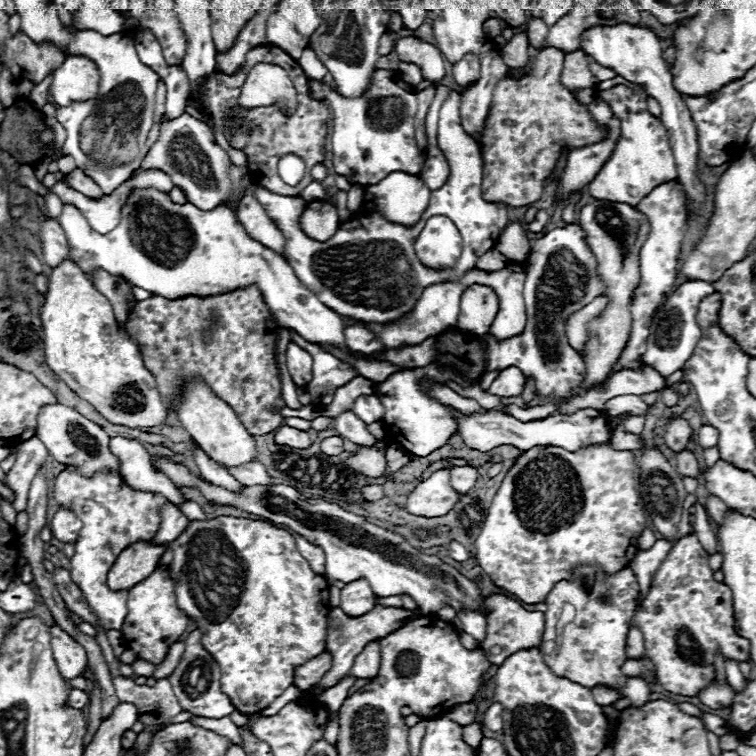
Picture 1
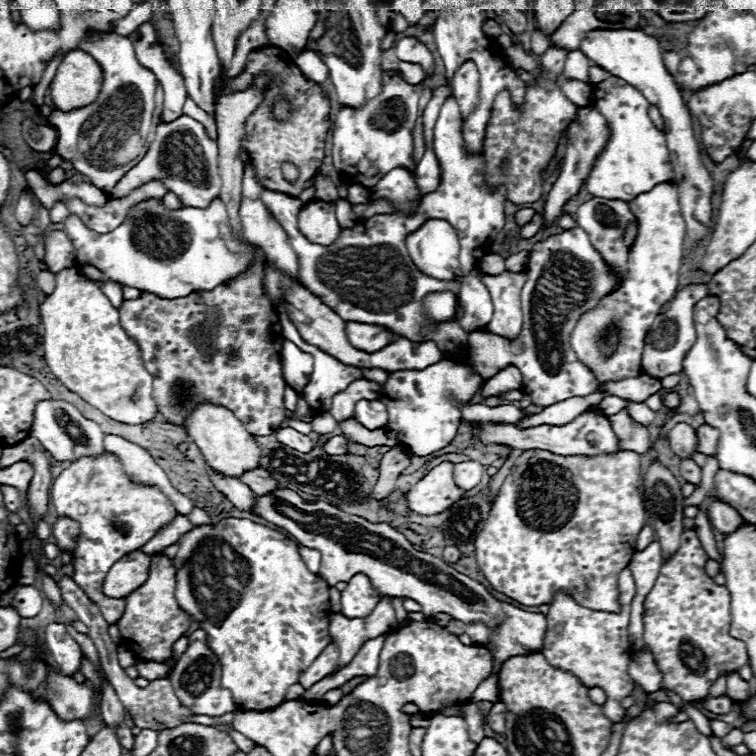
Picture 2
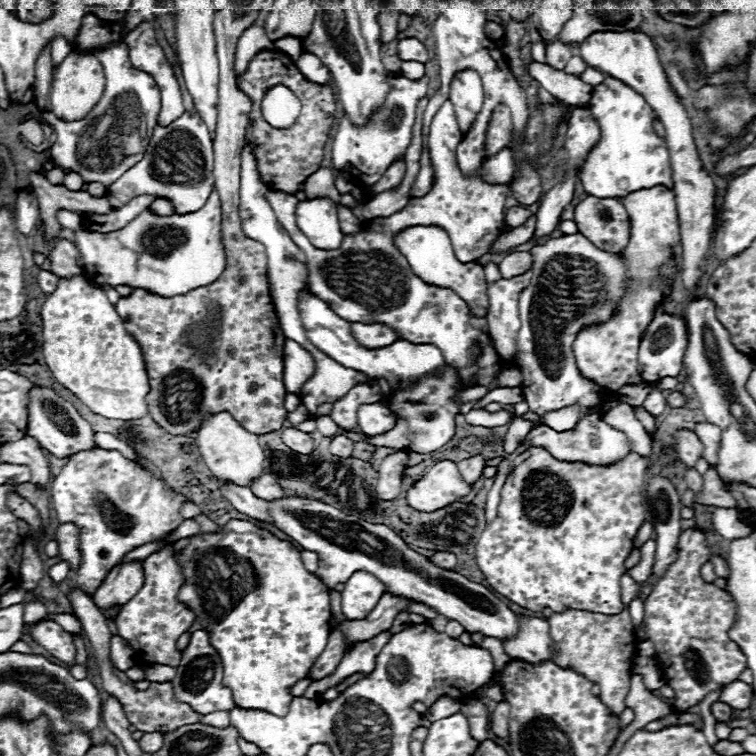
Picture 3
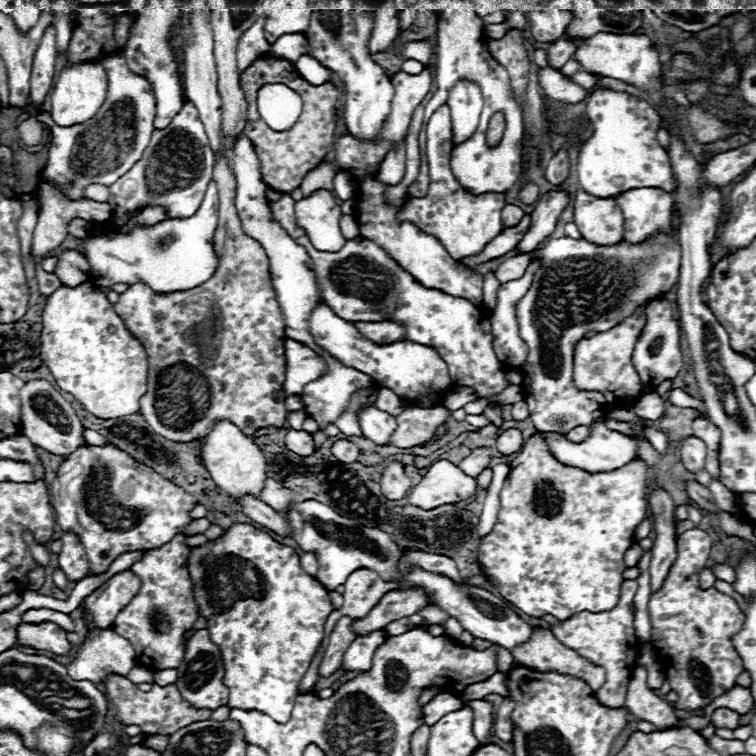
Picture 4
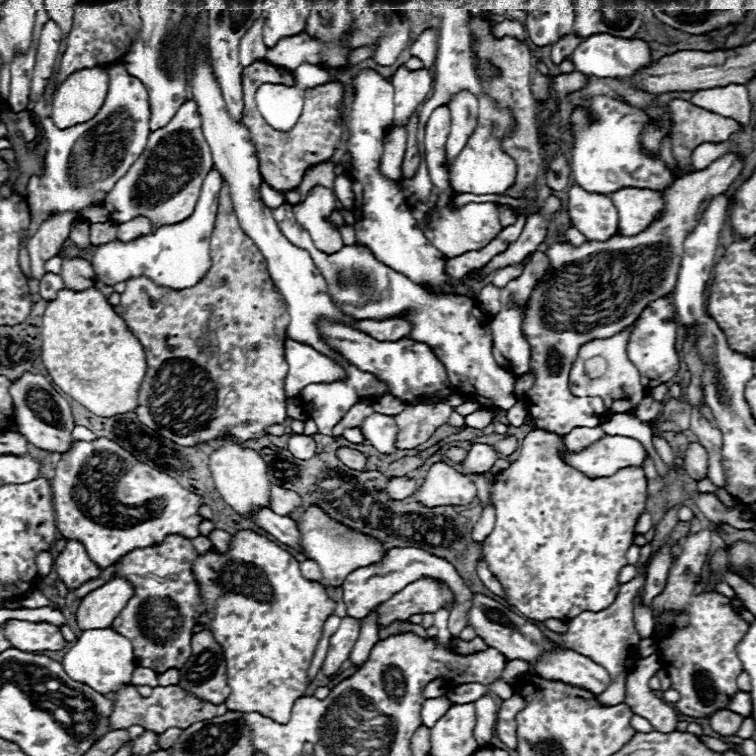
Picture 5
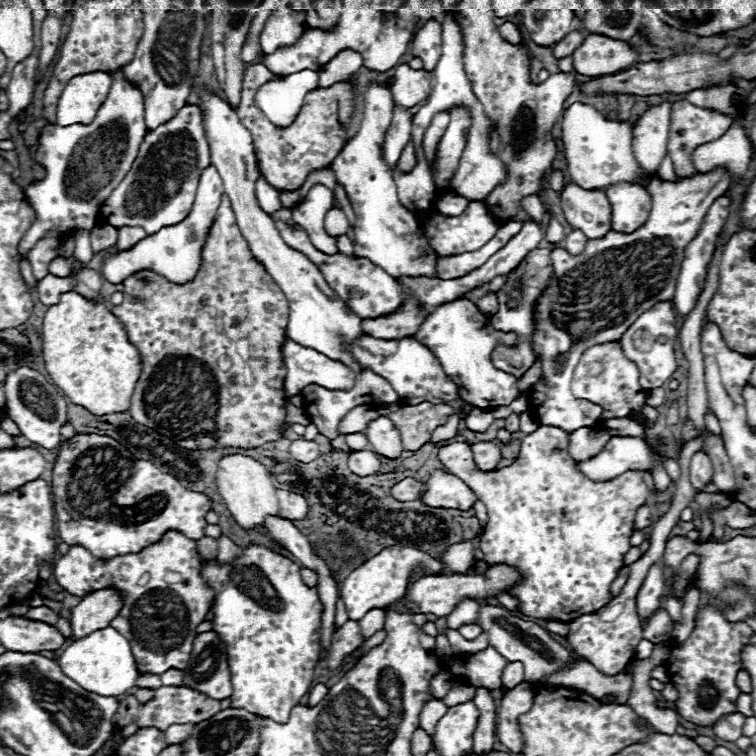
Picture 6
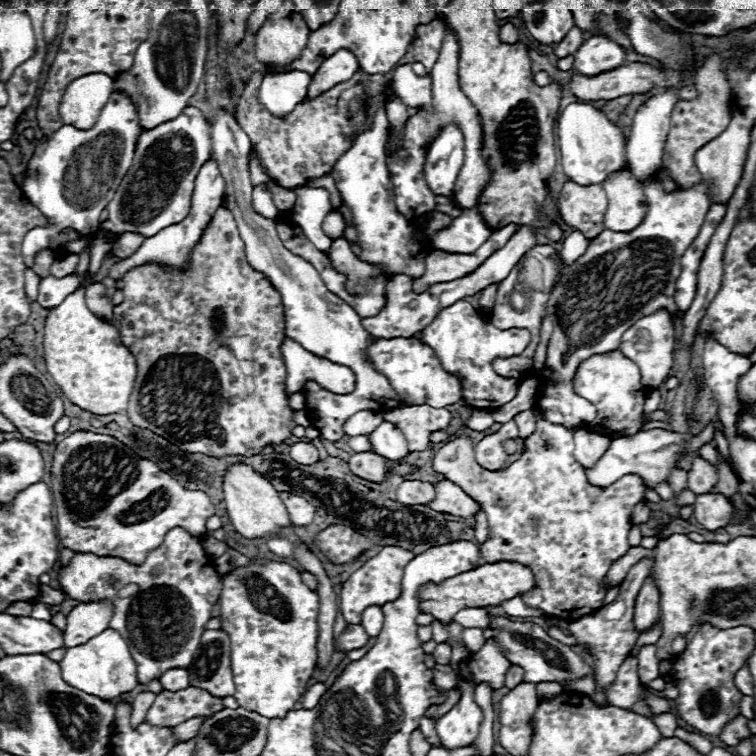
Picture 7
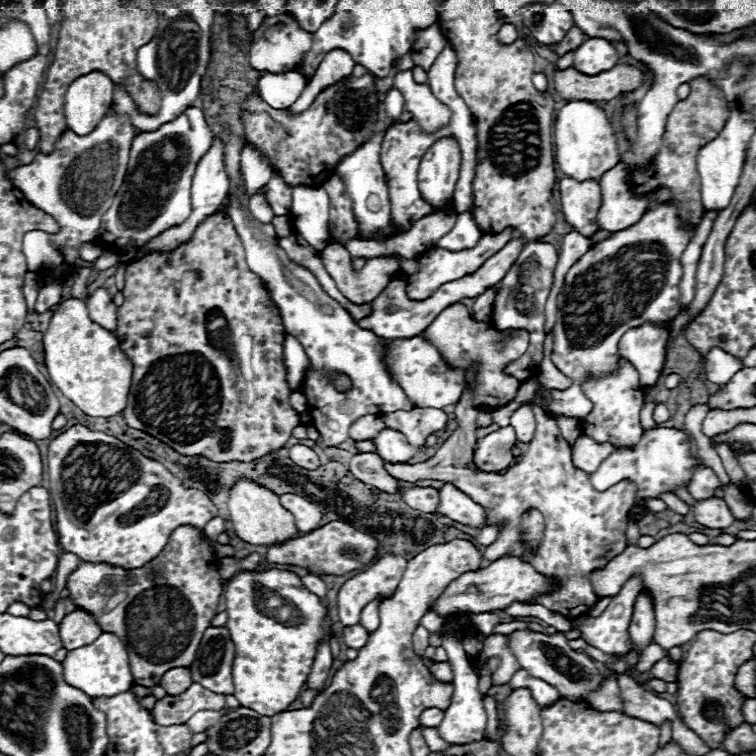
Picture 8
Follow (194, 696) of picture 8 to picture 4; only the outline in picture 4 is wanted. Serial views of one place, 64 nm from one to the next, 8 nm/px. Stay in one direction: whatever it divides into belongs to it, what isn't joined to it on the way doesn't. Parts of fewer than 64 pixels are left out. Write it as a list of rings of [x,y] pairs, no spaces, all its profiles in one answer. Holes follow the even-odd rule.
[[[112,674],[104,686],[104,692],[116,712],[114,720],[126,726],[136,724],[142,728],[144,734],[172,734],[192,722],[208,720],[212,714],[212,712],[206,712],[204,708],[194,708],[192,704],[186,704],[186,700],[182,700],[182,694],[178,692],[178,688],[174,688],[174,684],[168,684],[168,686],[152,684],[150,692],[140,692],[128,678]]]

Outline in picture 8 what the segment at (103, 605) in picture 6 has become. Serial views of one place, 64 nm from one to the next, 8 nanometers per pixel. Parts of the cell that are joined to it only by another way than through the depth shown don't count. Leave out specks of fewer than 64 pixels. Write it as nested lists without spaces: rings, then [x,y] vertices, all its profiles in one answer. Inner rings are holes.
[[[74,610],[62,618],[58,624],[60,640],[66,650],[80,648],[82,644],[90,644],[100,636],[100,626],[94,618],[84,610]]]

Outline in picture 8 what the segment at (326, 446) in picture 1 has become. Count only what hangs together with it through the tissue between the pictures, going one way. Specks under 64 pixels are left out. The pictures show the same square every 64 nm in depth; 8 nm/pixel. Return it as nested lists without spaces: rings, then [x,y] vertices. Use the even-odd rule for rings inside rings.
[[[362,452],[352,456],[350,460],[350,472],[362,480],[364,484],[370,484],[386,494],[400,492],[400,484],[382,468],[384,460],[374,452]]]

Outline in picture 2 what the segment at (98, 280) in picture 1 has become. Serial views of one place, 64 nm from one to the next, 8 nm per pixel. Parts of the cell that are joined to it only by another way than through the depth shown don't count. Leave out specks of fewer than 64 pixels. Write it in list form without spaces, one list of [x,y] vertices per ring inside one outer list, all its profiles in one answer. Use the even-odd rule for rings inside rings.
[[[98,282],[100,284],[100,288],[102,288],[102,292],[108,296],[108,300],[118,308],[120,304],[122,304],[122,286],[120,284],[116,284],[116,282]]]

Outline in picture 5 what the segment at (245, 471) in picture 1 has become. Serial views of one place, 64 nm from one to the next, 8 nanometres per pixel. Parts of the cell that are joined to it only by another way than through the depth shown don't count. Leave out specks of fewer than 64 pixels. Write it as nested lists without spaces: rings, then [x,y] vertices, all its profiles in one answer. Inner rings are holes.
[[[272,486],[270,494],[272,494],[272,510],[278,512],[280,516],[290,516],[292,512],[296,512],[304,506],[302,498],[296,492],[286,490],[282,486]]]

